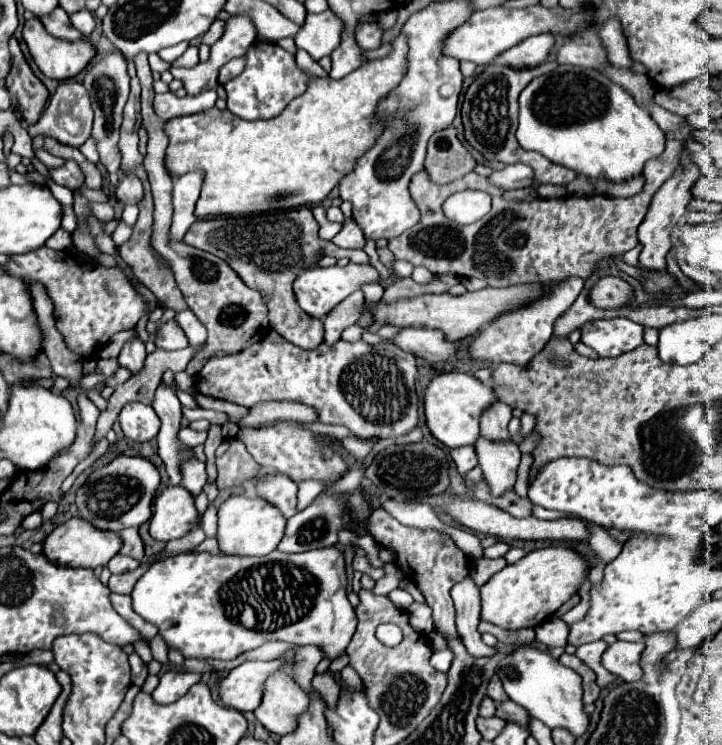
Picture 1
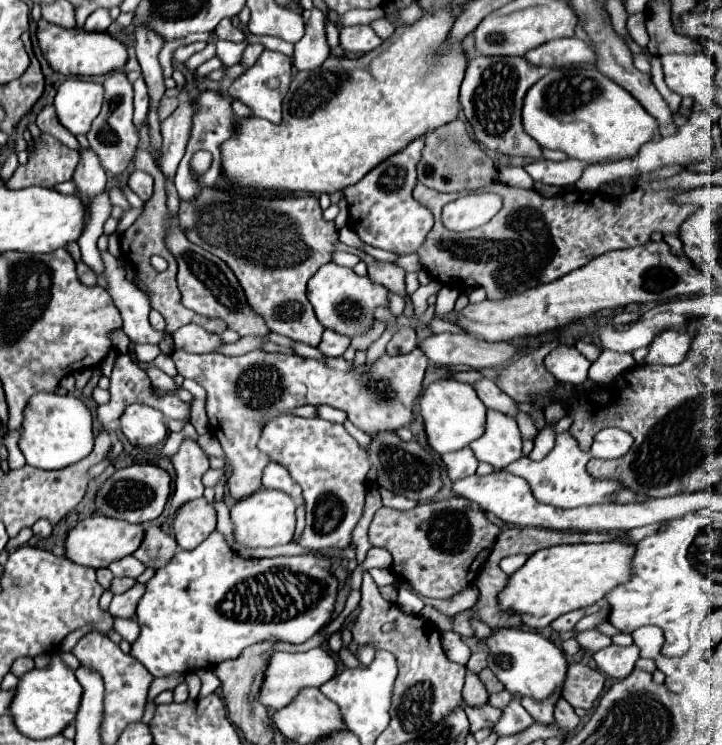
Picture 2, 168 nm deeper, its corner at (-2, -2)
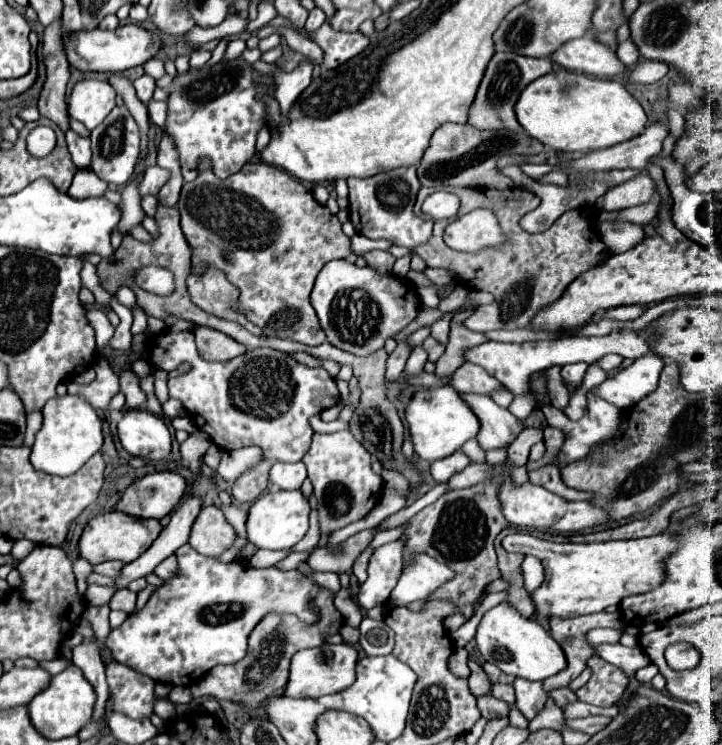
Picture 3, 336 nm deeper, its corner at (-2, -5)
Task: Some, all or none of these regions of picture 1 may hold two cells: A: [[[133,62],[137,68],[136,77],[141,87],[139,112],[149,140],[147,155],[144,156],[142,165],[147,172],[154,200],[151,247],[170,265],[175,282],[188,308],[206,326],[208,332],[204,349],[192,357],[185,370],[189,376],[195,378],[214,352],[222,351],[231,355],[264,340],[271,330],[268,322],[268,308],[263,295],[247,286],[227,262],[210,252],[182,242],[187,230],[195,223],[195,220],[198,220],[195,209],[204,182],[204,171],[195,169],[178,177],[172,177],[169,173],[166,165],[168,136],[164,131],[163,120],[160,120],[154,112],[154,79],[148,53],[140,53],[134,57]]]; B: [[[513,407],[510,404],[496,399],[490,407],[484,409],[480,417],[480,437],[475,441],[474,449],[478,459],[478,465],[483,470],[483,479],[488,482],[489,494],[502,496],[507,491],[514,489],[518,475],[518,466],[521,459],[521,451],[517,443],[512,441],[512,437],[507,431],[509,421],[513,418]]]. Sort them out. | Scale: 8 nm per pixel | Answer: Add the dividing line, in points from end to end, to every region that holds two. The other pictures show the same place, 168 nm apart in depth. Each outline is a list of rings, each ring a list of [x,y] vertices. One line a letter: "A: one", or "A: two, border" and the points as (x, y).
A: two, border (174, 177), (171, 190), (172, 212), (169, 236), (173, 241), (181, 241)
B: two, border (480, 436), (495, 440), (511, 441)

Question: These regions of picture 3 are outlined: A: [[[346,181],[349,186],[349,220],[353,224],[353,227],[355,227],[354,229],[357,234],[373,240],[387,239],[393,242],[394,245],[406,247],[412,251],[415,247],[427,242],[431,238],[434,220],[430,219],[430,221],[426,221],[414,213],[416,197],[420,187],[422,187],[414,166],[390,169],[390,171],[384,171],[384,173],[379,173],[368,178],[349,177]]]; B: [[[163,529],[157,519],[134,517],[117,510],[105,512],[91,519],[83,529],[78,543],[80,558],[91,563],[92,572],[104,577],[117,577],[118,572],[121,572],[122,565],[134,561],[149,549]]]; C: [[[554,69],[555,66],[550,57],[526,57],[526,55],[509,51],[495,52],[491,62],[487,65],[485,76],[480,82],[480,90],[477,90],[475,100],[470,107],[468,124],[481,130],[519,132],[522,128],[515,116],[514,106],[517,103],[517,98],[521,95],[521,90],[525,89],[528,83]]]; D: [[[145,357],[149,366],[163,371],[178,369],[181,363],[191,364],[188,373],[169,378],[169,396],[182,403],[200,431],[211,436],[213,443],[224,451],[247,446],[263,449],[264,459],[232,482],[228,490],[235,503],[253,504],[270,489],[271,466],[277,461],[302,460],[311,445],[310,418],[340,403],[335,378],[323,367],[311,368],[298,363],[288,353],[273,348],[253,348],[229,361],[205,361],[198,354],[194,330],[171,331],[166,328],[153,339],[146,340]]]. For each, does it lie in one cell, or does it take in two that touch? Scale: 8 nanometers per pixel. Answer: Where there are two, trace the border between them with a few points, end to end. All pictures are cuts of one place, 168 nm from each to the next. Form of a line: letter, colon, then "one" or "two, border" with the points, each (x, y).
A: one
B: two, border (124, 563), (120, 560), (105, 560), (92, 566)
C: one
D: one

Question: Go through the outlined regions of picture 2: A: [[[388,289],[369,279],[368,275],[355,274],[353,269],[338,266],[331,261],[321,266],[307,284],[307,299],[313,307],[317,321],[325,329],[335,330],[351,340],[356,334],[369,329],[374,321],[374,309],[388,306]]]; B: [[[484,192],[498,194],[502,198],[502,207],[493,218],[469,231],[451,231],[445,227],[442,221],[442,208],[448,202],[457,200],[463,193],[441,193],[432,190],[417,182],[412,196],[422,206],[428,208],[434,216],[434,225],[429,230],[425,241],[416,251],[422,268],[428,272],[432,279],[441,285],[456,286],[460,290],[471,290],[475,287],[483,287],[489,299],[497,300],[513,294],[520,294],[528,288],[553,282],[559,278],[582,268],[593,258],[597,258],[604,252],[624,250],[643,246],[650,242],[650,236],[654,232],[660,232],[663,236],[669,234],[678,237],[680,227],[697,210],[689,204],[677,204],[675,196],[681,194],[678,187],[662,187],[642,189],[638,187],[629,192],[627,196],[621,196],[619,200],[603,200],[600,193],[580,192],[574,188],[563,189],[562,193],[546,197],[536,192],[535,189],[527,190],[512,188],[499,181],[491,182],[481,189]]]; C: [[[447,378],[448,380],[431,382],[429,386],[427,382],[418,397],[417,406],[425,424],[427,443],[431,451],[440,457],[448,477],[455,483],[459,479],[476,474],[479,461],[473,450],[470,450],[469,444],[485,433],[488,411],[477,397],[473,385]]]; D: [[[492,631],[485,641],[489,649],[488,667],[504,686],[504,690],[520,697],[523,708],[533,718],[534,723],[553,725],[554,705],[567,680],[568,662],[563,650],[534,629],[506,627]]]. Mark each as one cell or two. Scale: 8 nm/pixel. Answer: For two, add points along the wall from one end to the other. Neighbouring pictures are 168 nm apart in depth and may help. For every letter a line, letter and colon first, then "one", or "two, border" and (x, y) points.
A: one
B: one
C: two, border (468, 447), (443, 453), (439, 456)
D: two, border (557, 696), (554, 695), (543, 701), (537, 701), (527, 696), (521, 699)

